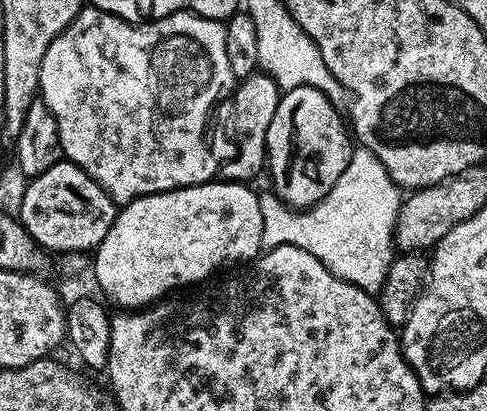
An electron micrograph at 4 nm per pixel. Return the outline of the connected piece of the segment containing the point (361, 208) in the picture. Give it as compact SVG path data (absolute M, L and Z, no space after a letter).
M358 147L350 154L348 167L344 167L340 179L320 199L308 209L295 209L283 203L273 191L263 192L260 196L260 215L264 215L264 235L262 243L266 249L275 249L281 245L300 247L308 255L316 255L332 275L363 289L365 293L377 295L388 275L388 267L396 256L394 228L398 222L398 212L404 200L398 184L388 175L380 159L372 151Z

